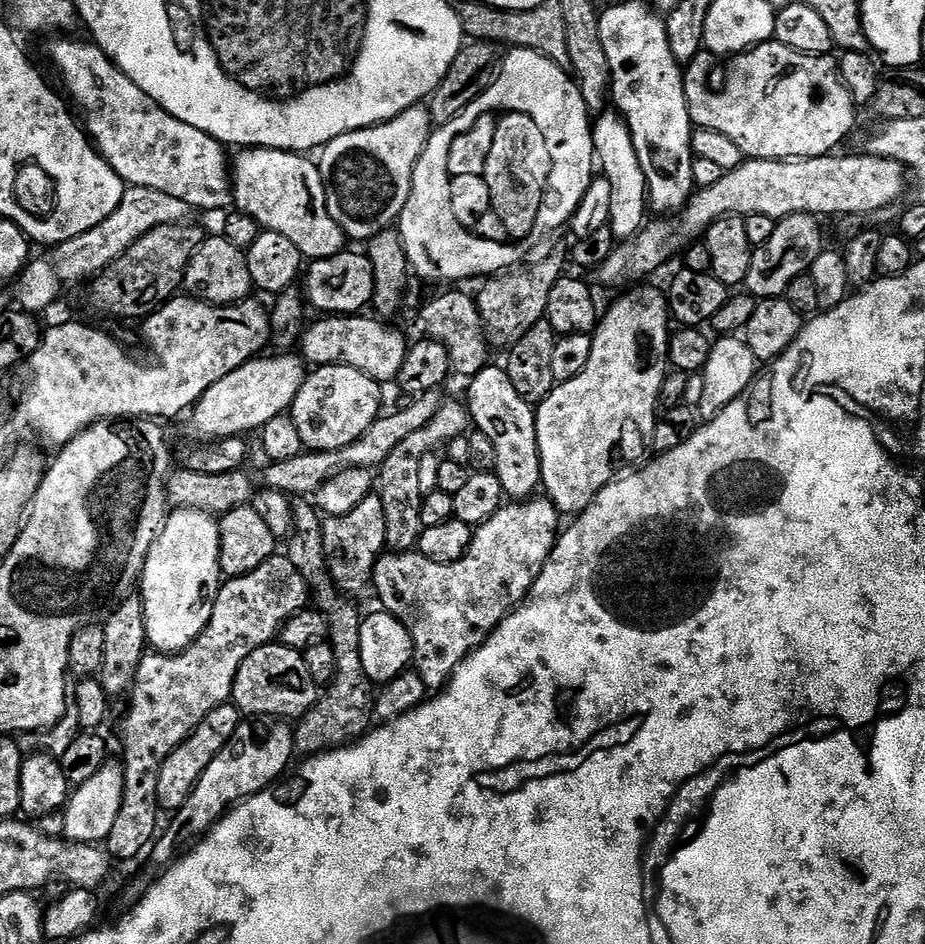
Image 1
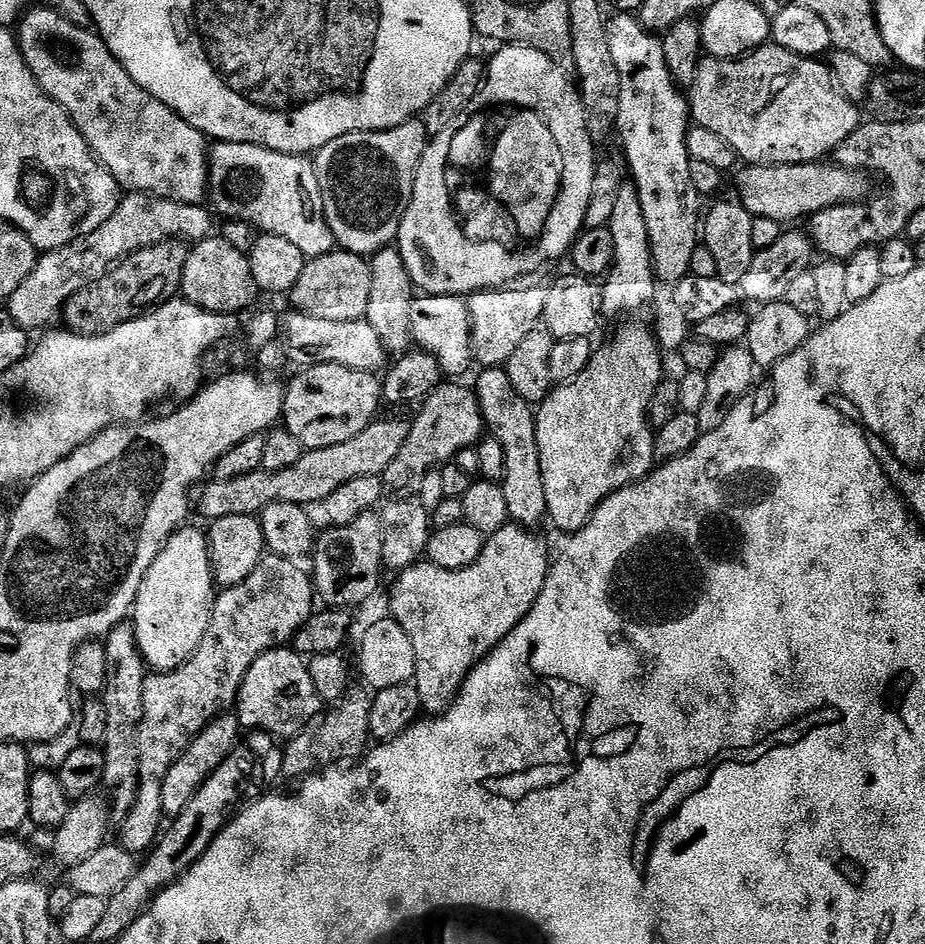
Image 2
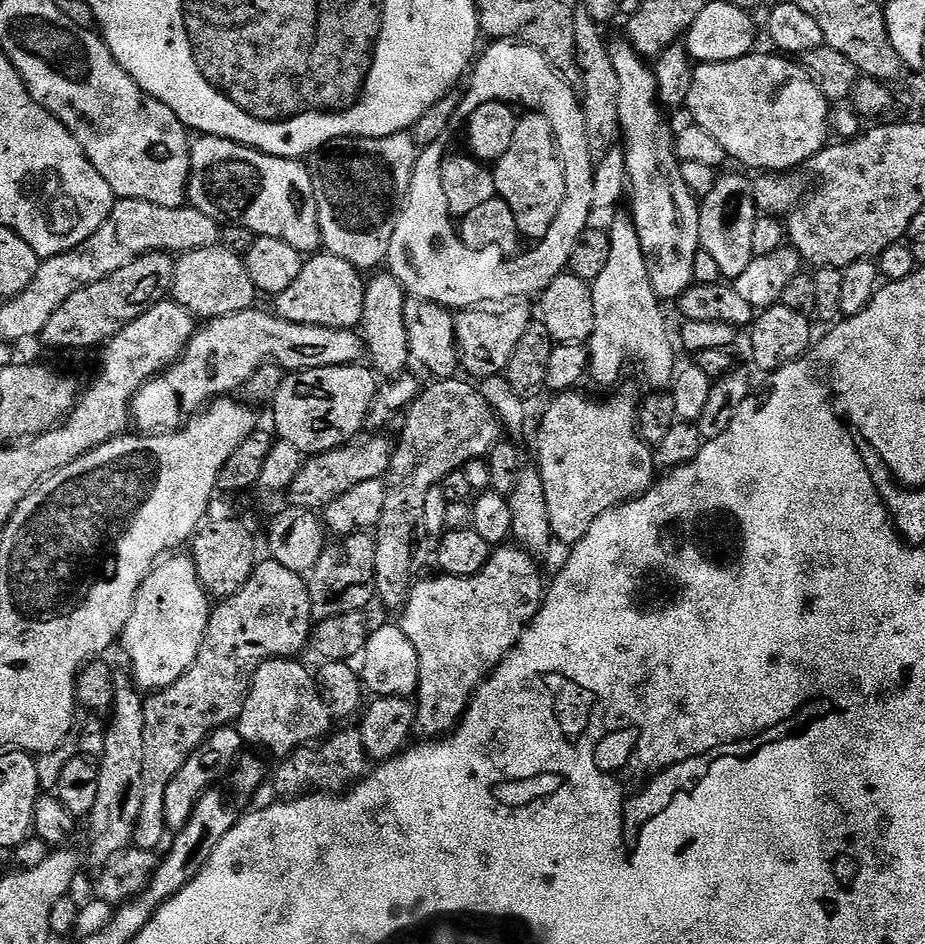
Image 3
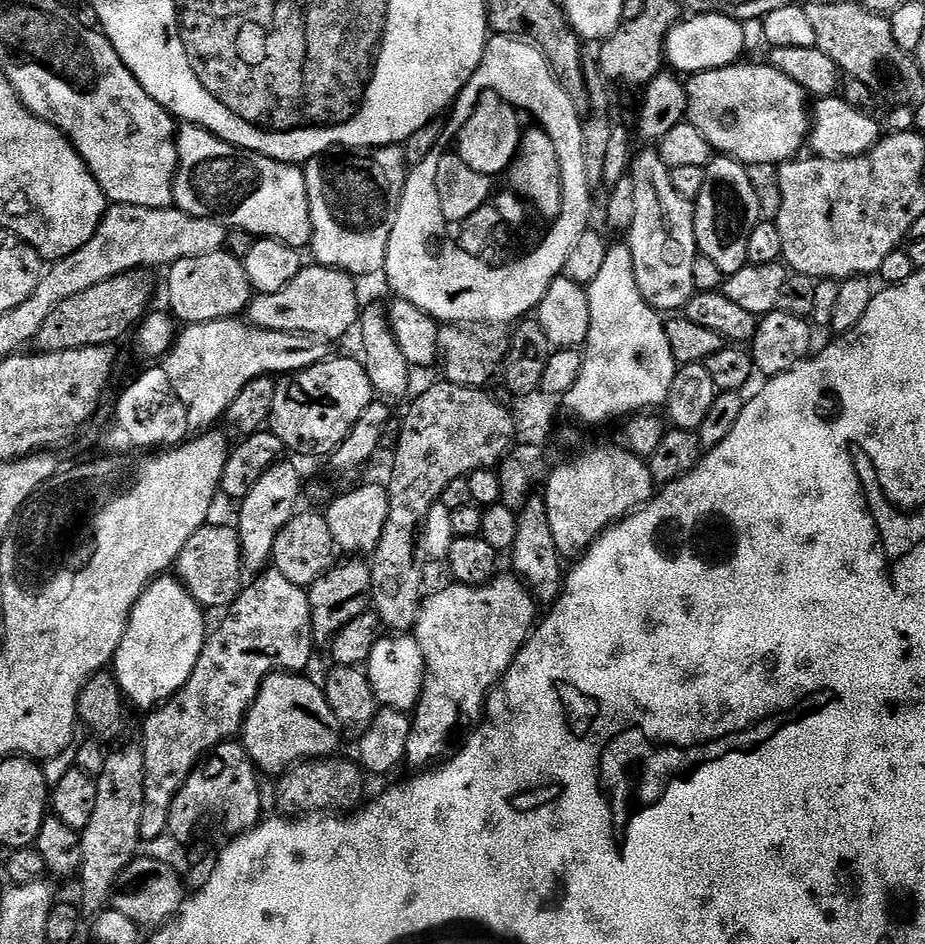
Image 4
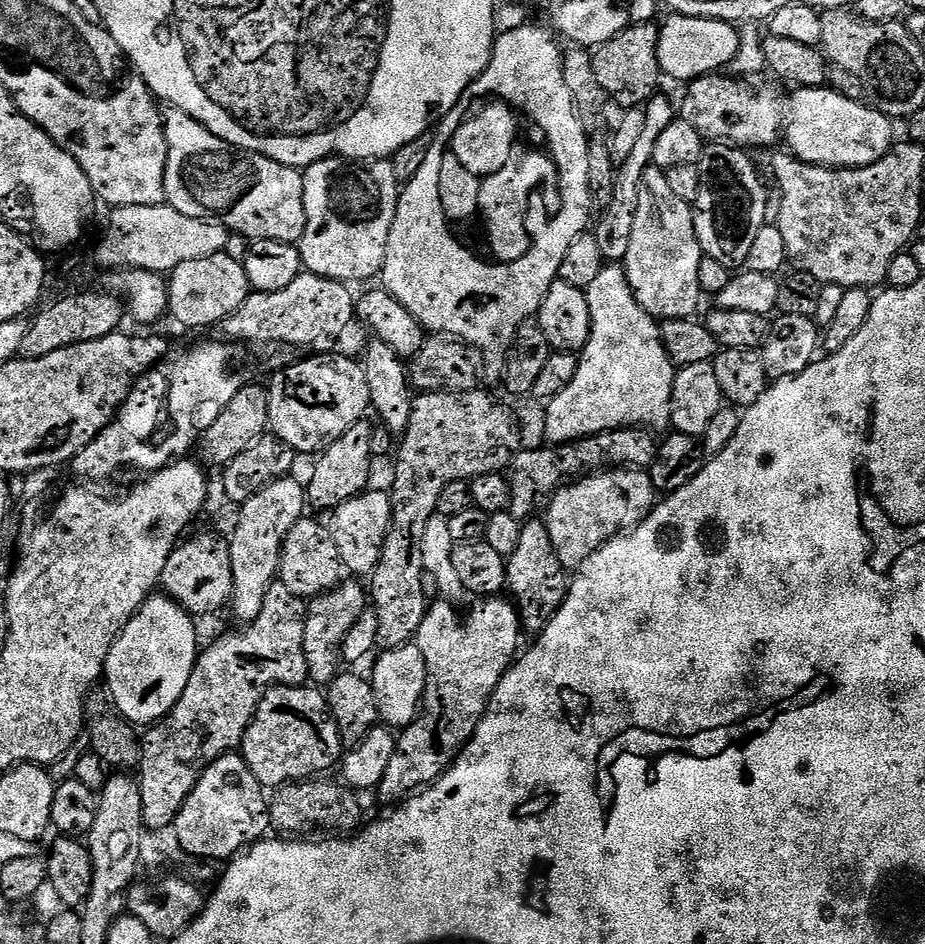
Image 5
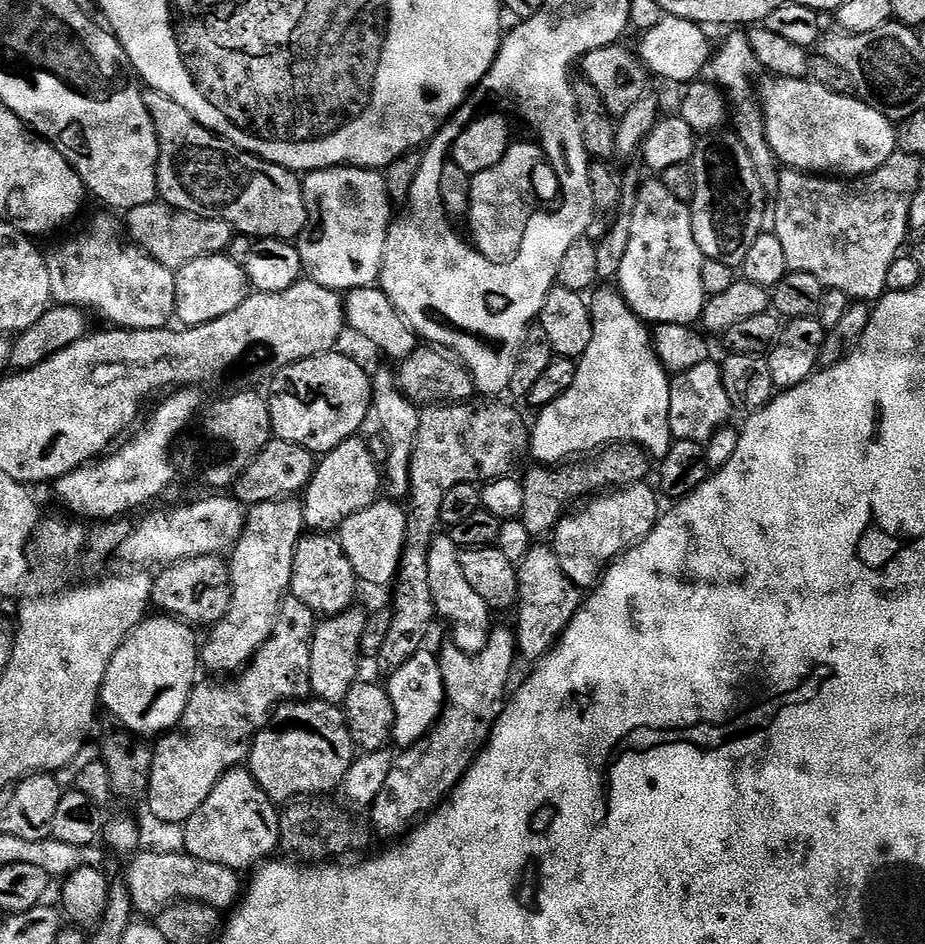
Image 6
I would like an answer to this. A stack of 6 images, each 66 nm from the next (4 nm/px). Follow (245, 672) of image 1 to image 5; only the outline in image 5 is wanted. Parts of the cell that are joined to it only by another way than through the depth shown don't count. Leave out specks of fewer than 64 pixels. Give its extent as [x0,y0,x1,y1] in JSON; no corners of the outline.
[242,684,346,790]

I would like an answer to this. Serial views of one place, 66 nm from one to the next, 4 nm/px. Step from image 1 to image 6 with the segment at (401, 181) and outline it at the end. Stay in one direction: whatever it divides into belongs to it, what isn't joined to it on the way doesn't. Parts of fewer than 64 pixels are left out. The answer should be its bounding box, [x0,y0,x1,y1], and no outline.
[298,168,394,294]

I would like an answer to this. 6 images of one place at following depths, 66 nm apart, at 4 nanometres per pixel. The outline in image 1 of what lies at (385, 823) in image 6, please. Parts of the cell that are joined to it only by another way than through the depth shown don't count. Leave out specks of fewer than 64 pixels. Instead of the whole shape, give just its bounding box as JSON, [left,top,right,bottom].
[371,498,562,690]

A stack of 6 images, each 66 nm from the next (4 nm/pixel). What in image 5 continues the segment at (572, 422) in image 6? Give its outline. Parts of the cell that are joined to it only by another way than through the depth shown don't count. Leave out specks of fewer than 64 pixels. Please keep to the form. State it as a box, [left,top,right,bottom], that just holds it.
[544,263,677,445]

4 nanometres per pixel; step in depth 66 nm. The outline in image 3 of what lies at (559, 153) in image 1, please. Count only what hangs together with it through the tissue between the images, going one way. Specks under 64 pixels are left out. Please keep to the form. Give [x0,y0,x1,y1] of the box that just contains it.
[386,40,594,310]

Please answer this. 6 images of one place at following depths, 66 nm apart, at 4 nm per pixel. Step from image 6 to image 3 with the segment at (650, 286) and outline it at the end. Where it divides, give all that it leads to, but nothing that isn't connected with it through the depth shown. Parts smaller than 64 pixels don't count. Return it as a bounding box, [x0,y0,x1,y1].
[608,39,700,301]

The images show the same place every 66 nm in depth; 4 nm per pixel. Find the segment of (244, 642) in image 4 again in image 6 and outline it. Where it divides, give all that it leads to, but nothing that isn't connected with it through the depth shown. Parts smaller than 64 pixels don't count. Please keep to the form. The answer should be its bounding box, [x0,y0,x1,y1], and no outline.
[146,595,318,825]

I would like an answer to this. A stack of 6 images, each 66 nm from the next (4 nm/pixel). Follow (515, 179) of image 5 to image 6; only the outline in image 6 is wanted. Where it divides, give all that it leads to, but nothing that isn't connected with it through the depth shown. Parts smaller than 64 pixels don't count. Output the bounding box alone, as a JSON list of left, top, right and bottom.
[466,142,545,265]

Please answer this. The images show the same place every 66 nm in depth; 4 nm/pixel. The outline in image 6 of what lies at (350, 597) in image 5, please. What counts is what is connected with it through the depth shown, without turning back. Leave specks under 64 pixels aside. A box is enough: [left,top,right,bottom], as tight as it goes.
[310,606,368,705]

